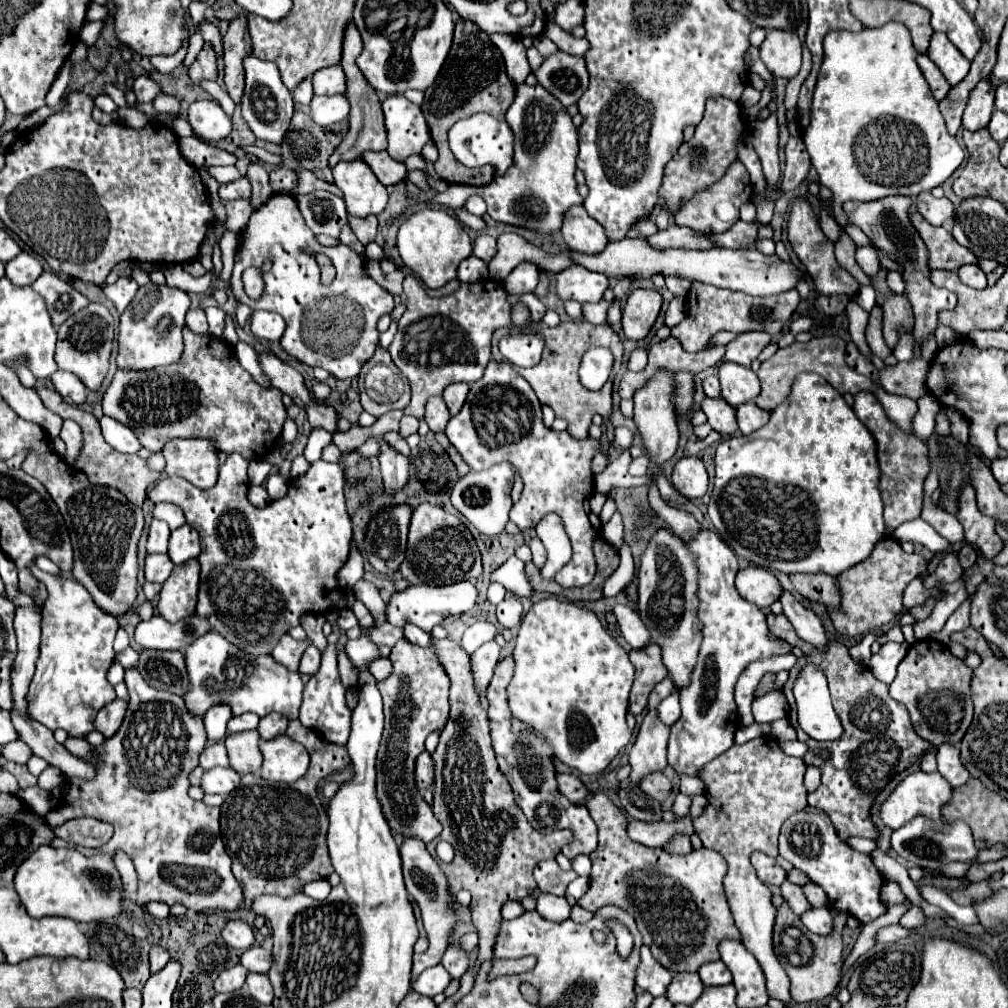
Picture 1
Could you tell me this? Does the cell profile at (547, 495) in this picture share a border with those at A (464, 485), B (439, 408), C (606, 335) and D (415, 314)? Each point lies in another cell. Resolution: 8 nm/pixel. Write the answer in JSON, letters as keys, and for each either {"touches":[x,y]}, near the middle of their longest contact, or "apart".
{"A":{"touches":[497,464]},"B":{"touches":[446,423]},"C":{"touches":[528,384]},"D":{"touches":[483,373]}}

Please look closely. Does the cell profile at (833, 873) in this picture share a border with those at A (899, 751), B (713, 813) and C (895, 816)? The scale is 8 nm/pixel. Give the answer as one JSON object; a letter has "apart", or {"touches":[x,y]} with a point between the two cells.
{"A":{"touches":[830,820]},"B":{"touches":[782,825]},"C":"apart"}

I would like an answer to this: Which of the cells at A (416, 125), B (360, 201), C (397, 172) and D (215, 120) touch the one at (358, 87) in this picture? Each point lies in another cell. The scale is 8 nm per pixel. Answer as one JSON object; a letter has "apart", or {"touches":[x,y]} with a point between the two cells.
{"A":{"touches":[384,126]},"B":{"touches":[345,160]},"C":{"touches":[372,150]},"D":"apart"}

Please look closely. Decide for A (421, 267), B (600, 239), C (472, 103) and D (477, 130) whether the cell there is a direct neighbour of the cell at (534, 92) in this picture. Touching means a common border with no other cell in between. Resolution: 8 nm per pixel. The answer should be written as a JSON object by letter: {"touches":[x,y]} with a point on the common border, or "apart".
{"A":{"touches":[441,206]},"B":{"touches":[565,212]},"C":{"touches":[511,102]},"D":{"touches":[513,148]}}

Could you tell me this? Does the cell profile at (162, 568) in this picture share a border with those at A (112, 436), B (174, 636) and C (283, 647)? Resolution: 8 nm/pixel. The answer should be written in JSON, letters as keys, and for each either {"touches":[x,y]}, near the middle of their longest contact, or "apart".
{"A":"apart","B":"apart","C":"apart"}

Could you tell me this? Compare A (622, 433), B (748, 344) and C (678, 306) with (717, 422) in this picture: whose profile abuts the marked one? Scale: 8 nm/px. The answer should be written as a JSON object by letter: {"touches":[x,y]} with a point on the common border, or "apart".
{"A":"apart","B":"apart","C":"apart"}

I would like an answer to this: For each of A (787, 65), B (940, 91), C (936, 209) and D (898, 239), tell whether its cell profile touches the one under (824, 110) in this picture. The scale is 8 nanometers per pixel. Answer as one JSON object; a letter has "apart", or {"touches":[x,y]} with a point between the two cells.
{"A":"apart","B":{"touches":[925,79]},"C":{"touches":[920,193]},"D":{"touches":[899,194]}}

